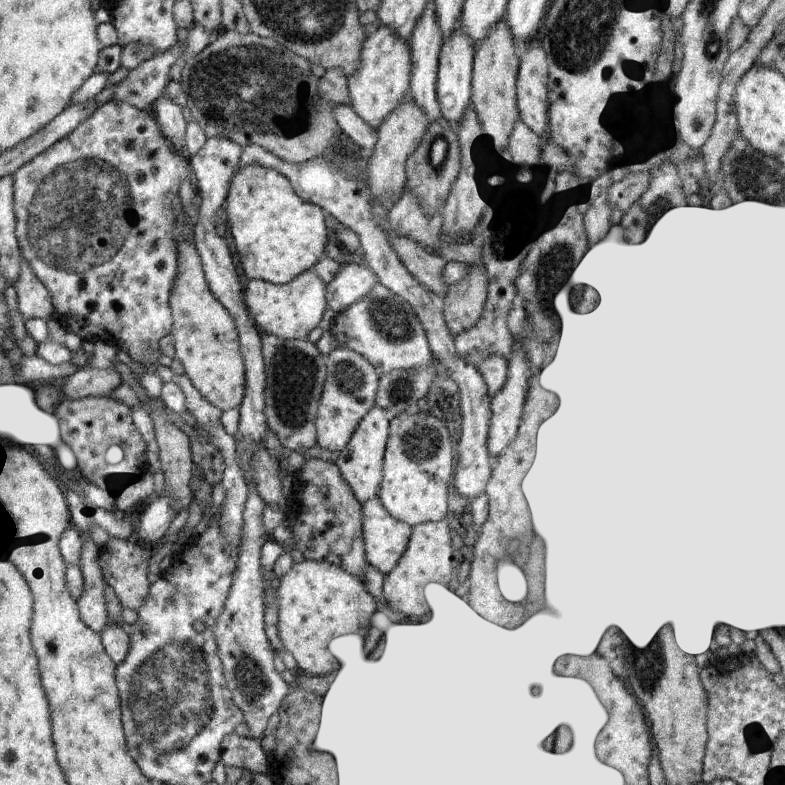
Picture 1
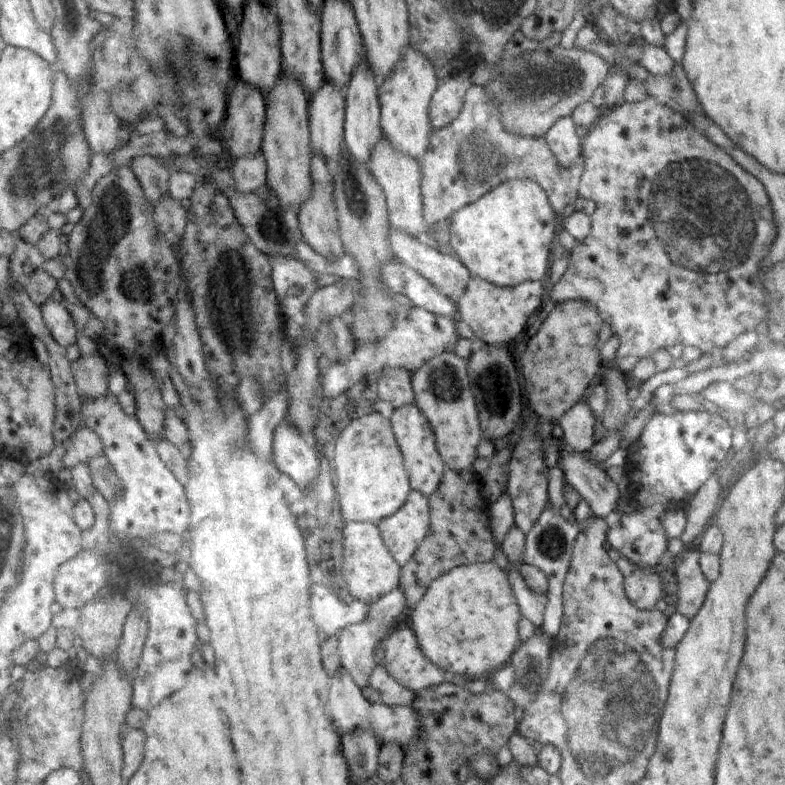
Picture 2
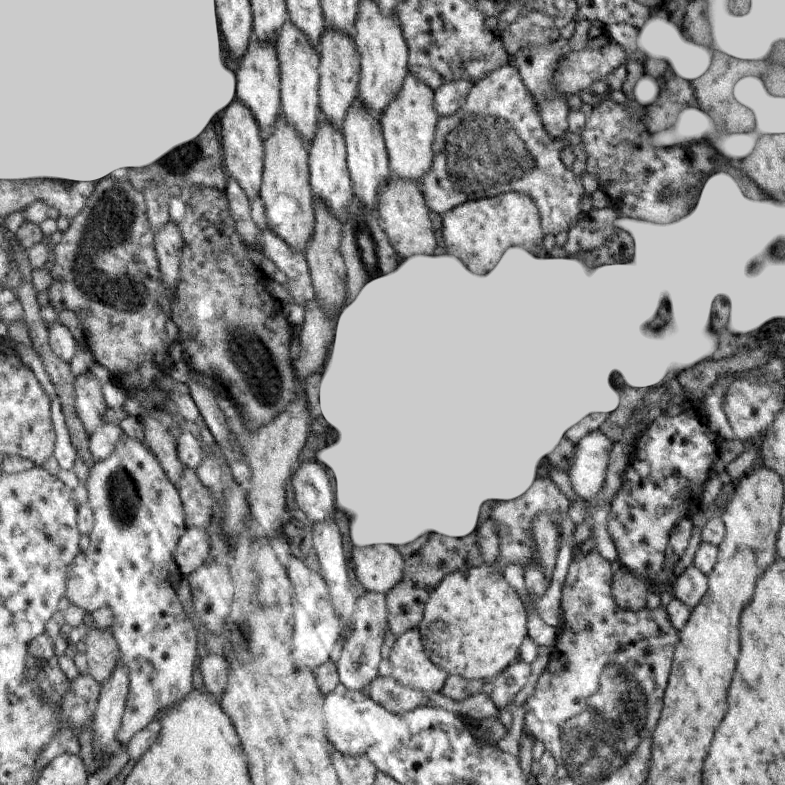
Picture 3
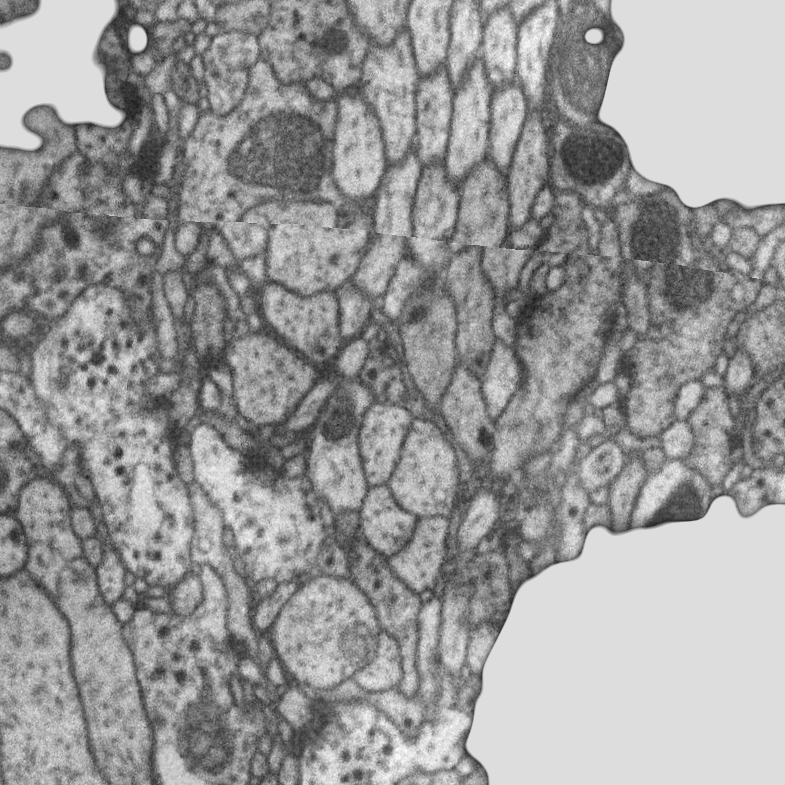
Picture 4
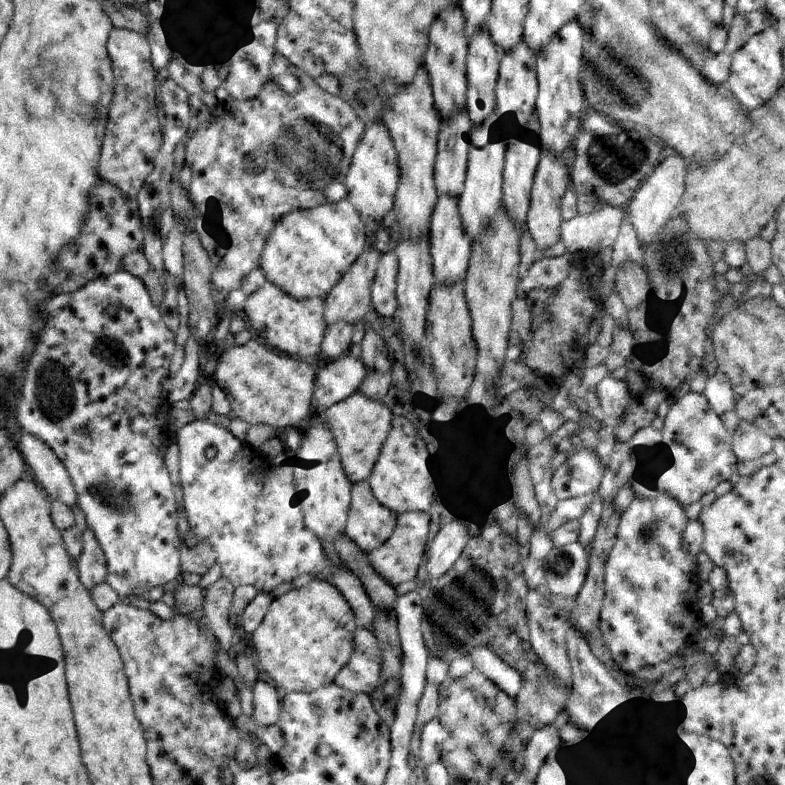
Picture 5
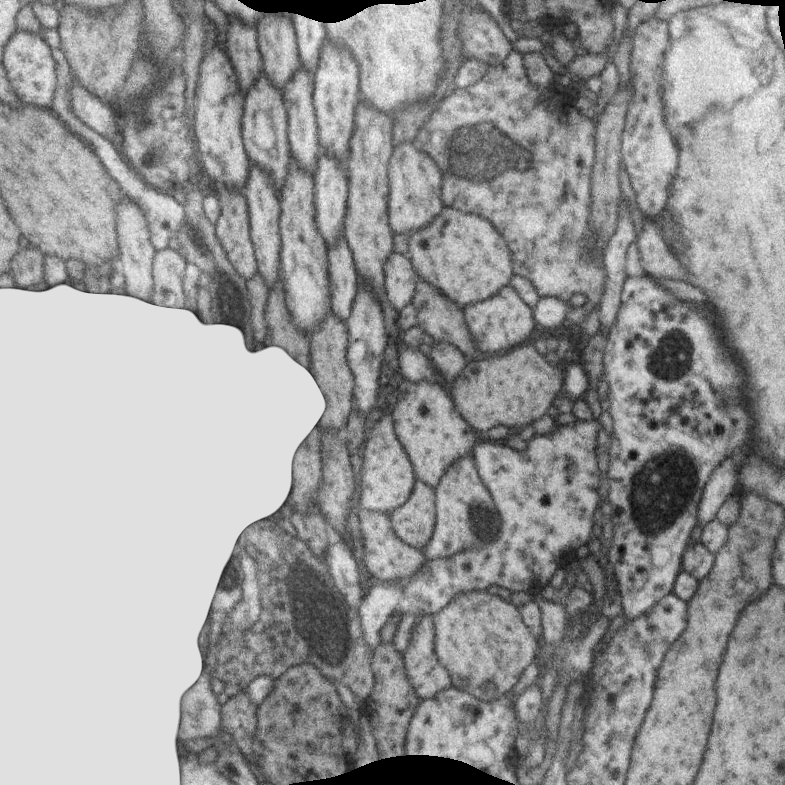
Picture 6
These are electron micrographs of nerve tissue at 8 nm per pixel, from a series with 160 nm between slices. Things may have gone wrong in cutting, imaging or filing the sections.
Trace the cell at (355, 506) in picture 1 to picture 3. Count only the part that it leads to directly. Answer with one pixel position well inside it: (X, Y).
(452, 546)

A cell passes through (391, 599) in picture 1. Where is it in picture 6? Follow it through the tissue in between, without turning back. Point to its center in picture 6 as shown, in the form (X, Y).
(386, 559)

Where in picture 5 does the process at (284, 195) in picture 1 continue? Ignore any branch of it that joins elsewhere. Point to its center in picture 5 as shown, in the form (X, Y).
(311, 251)

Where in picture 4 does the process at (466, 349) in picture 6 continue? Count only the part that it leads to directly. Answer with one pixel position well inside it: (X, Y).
(376, 272)

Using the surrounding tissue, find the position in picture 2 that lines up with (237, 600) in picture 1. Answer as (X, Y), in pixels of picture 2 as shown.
(547, 600)

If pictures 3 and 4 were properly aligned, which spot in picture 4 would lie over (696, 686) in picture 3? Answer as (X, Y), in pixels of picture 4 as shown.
(105, 688)

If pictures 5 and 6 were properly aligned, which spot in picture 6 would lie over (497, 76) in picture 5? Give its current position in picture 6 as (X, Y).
(287, 76)

